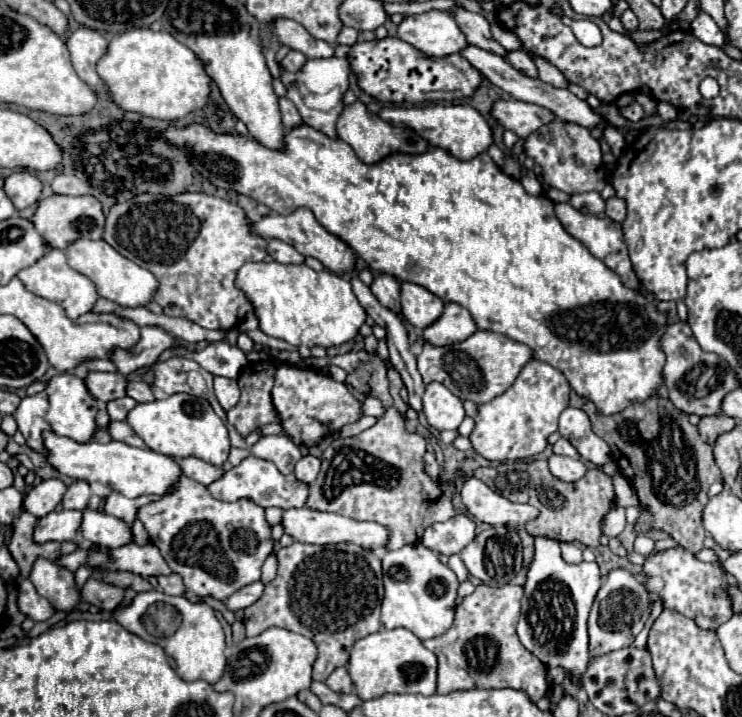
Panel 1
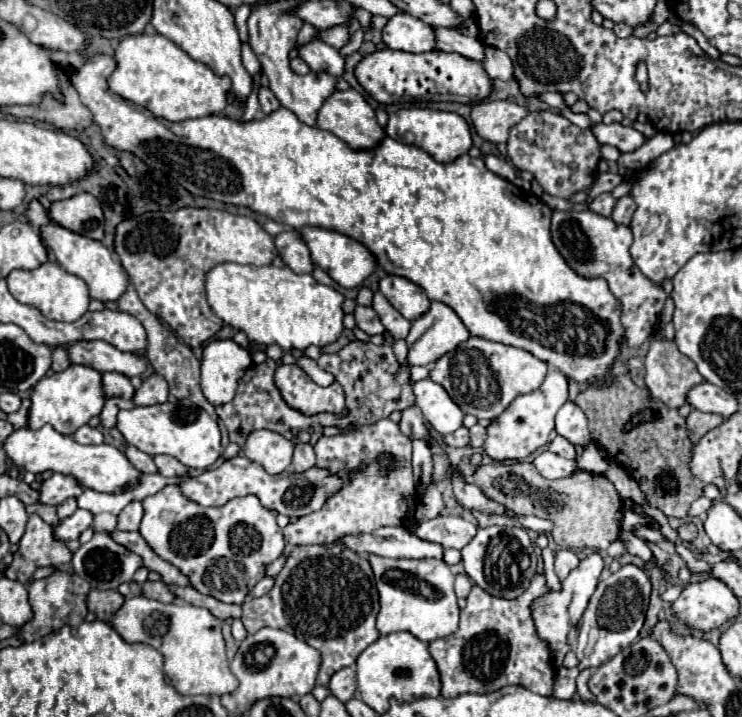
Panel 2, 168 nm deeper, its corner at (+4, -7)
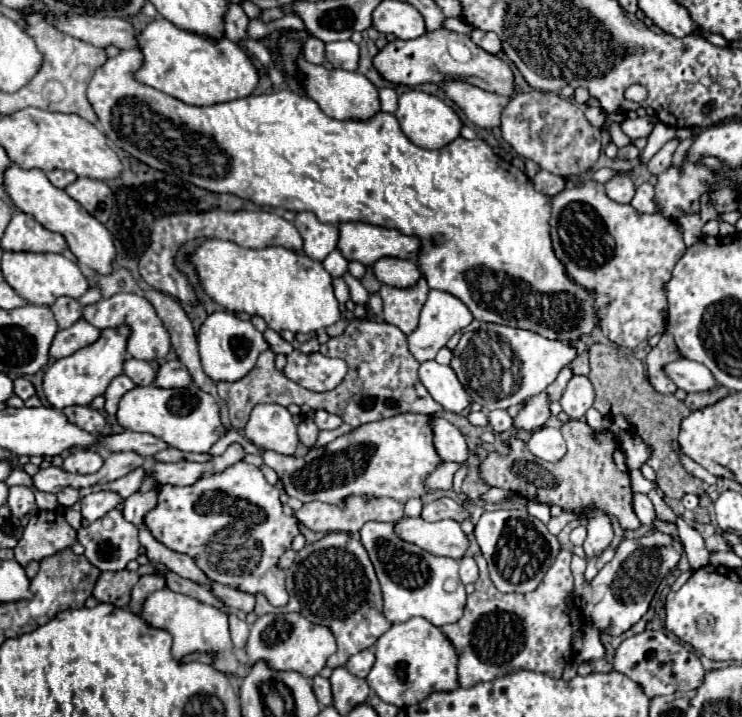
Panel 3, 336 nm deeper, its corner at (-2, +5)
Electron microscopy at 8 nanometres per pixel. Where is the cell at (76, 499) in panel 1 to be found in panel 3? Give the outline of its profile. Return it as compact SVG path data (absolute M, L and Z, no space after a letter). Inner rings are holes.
M63 488L63 490L57 494L57 500L59 500L61 506L69 508L69 506L73 506L73 504L79 500L79 492L77 492L75 488Z

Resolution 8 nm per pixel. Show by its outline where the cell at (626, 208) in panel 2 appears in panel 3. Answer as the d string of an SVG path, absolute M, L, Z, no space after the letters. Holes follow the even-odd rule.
M641 184L635 192L635 198L631 200L631 206L637 210L637 212L645 212L645 214L655 214L659 208L657 208L657 202L655 202L655 188L651 184Z

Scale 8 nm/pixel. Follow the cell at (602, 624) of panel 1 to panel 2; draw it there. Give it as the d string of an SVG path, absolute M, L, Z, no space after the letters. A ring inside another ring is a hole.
M627 564L619 568L617 572L609 574L605 580L599 582L595 594L589 600L589 606L581 618L579 626L579 638L575 644L575 656L579 660L577 668L563 668L559 670L559 676L555 676L553 686L553 698L557 700L569 700L575 694L575 678L583 668L597 668L607 658L615 656L621 646L631 646L633 640L639 636L641 626L645 622L645 610L649 604L651 594L651 582L643 568L637 568L633 564Z

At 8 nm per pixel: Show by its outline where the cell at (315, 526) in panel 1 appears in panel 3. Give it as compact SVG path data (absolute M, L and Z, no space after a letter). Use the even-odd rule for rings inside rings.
M405 518L397 522L395 532L399 538L417 544L435 556L449 556L459 560L469 548L469 538L455 520L425 522L423 518Z

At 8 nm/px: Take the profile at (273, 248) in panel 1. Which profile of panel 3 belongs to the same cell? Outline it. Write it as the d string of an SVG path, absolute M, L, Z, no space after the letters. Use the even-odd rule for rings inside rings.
M299 212L295 218L295 228L303 236L303 250L313 260L325 260L329 252L337 248L339 226L323 224L311 212Z

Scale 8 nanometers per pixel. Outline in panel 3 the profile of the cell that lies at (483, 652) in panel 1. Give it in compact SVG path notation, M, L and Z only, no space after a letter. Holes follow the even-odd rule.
M561 550L555 564L549 568L541 584L529 592L529 594L503 594L495 588L495 584L489 578L487 562L481 552L477 552L473 558L479 564L479 580L475 582L475 592L467 596L467 606L465 614L461 620L453 624L445 624L443 632L447 638L455 644L457 654L459 654L459 686L461 688L471 688L479 682L495 680L499 676L507 676L515 670L533 670L533 672L543 672L549 674L551 678L561 678L565 664L573 660L573 640L575 632L583 624L583 616L579 608L569 606L569 594L573 592L573 576L571 576L571 552Z

